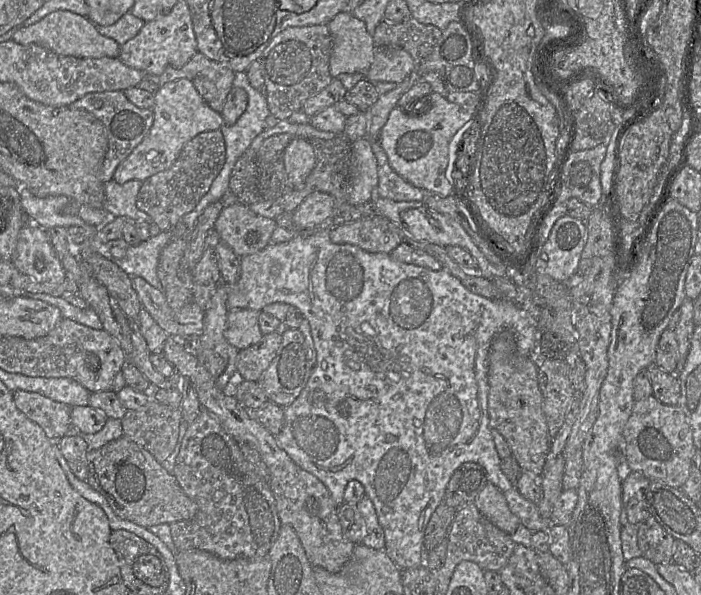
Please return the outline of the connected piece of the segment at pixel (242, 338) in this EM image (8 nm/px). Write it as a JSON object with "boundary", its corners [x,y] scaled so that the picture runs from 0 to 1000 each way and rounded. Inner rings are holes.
{"boundary":[[[355,519],[327,523],[320,556],[324,575],[341,590],[368,576],[375,566],[368,545],[371,524]]]}

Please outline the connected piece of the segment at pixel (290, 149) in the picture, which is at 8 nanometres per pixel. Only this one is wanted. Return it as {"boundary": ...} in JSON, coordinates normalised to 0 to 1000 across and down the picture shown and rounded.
{"boundary":[[[421,230],[407,250],[405,274],[412,304],[419,313],[431,313],[451,274],[442,237]]]}

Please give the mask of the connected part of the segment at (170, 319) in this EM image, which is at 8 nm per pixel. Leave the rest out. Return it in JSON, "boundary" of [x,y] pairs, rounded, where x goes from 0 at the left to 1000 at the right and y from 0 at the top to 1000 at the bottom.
{"boundary":[[[188,466],[190,482],[201,514],[241,563],[258,573],[278,573],[291,550],[292,521],[270,508],[254,521],[245,519],[230,486],[223,486],[201,466]]]}

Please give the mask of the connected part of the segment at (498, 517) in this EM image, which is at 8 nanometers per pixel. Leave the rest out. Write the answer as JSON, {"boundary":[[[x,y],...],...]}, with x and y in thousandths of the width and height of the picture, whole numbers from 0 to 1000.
{"boundary":[[[698,810],[682,830],[676,847],[702,881],[726,899],[743,881],[742,872],[726,855],[719,827]]]}

